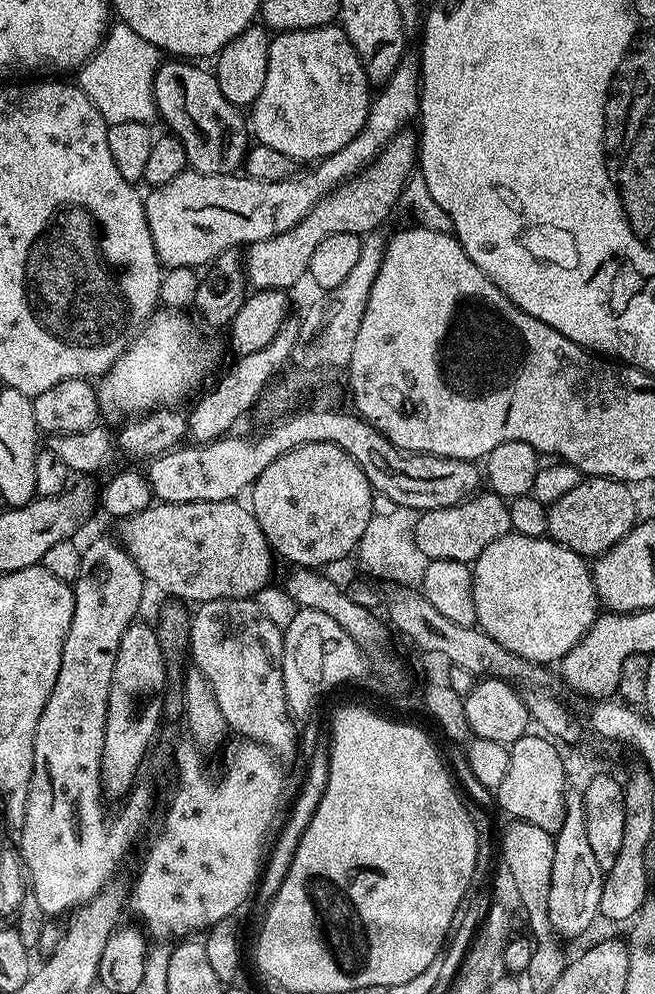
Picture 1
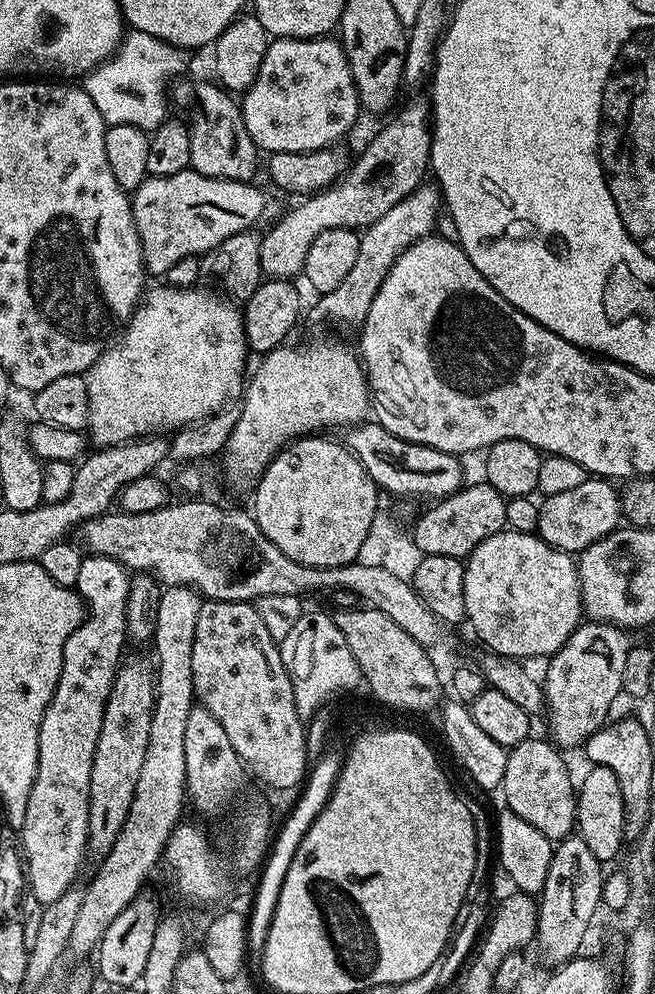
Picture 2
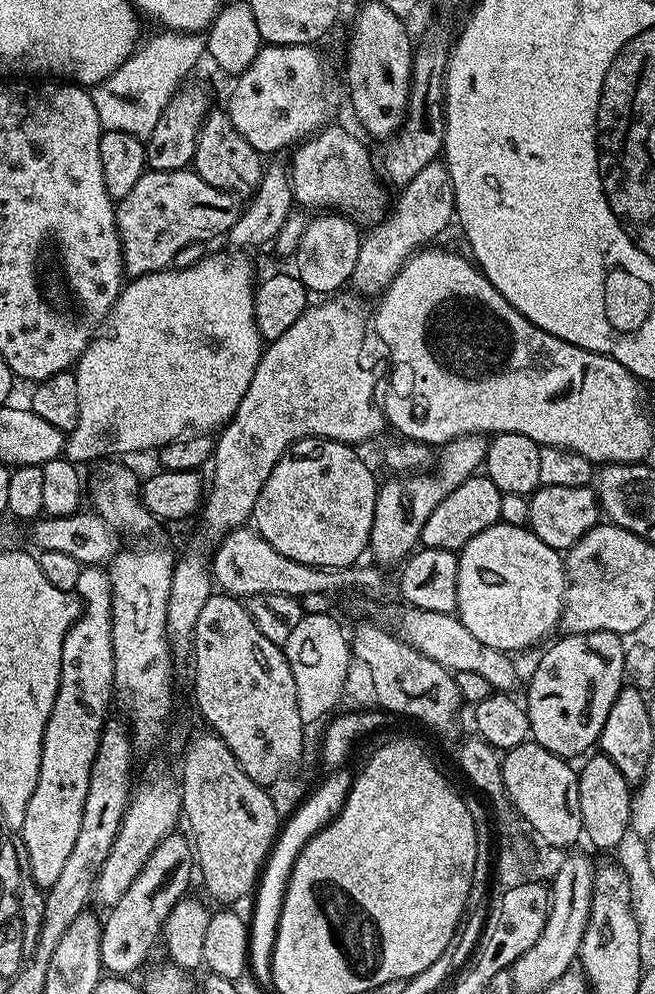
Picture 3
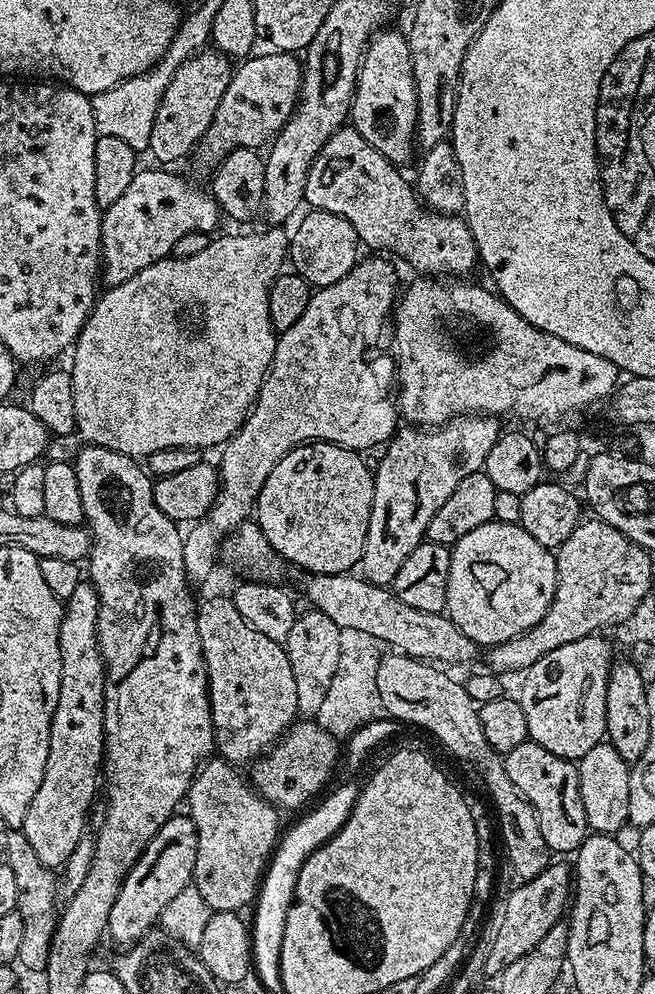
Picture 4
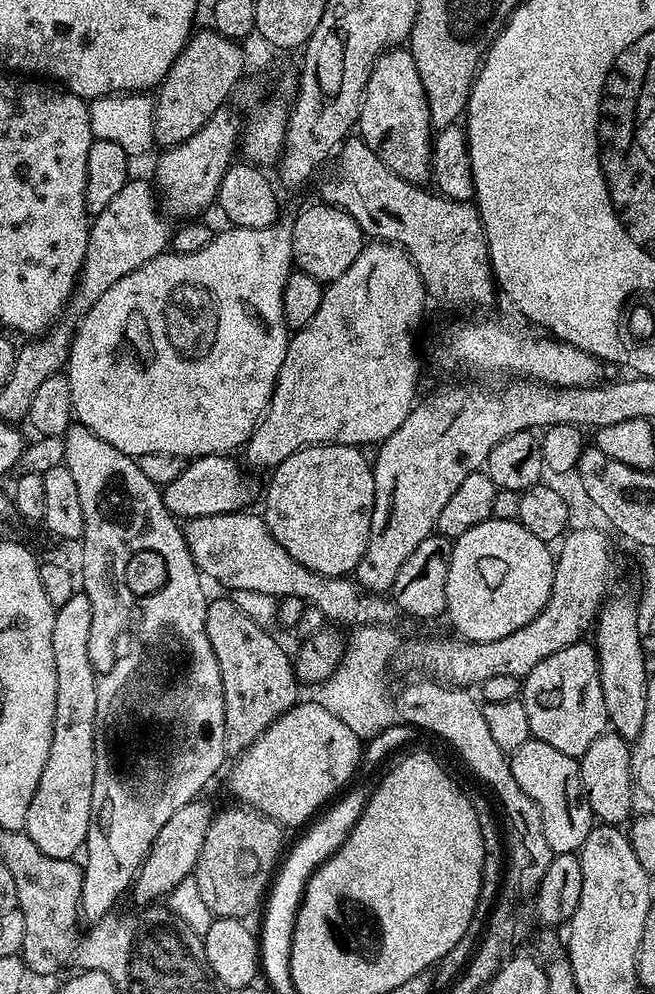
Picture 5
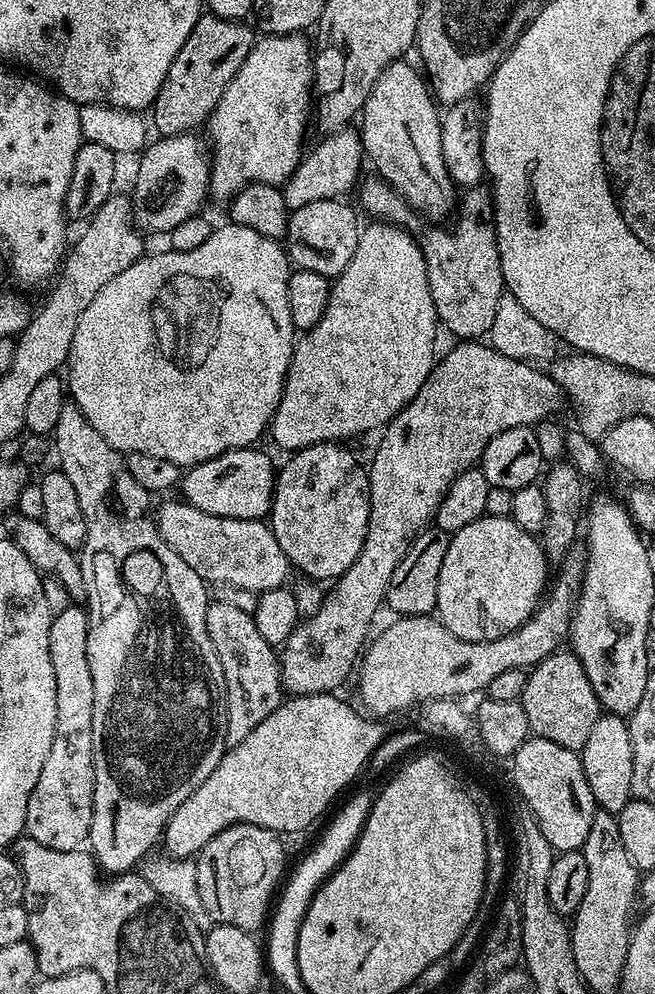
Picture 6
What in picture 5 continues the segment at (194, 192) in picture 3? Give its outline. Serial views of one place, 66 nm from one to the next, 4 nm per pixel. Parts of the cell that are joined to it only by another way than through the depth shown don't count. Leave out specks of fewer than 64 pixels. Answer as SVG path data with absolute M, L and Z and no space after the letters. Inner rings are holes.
M129 179L128 184L122 186L122 190L118 190L117 196L108 203L106 210L95 213L88 229L86 258L80 271L80 278L76 282L76 291L73 292L70 301L71 311L76 311L76 314L87 312L91 304L98 302L98 298L102 298L102 294L106 294L106 290L114 286L114 282L126 278L126 274L138 270L138 266L146 266L146 262L150 262L155 256L164 255L169 247L174 228L164 221L165 213L158 203L157 193L149 181L148 184L144 180Z

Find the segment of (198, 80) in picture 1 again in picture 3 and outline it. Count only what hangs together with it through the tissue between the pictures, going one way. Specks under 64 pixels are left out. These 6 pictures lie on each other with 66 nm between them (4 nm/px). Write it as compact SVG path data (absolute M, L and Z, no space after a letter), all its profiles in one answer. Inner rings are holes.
M209 111L204 119L196 147L194 171L218 190L231 192L237 198L251 197L264 176L265 161L260 161L263 160L261 153L256 152L254 146L250 146L250 142L242 138L242 134L238 134L234 122L230 122L227 111L216 111Z

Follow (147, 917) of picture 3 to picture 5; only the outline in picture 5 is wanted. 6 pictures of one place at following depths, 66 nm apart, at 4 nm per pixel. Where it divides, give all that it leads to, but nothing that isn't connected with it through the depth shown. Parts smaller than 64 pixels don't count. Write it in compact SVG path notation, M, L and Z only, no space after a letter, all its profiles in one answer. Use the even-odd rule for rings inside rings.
M197 798L182 806L182 810L177 810L166 826L162 826L158 838L154 838L154 846L150 846L150 854L130 889L131 895L136 895L137 905L148 906L159 901L156 900L159 896L167 897L183 879L195 873L198 854L202 854L202 842L214 815L214 808L202 801Z

